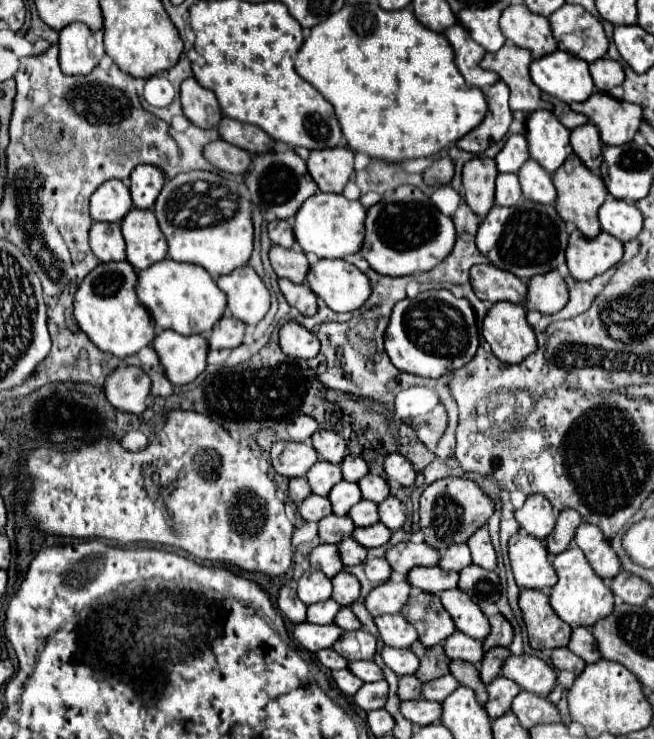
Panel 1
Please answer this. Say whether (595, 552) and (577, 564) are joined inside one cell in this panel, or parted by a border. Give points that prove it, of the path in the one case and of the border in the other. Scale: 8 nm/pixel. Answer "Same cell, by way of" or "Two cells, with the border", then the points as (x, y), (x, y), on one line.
Two cells, with the border (573, 544), (578, 546), (585, 554), (594, 572), (608, 582)

